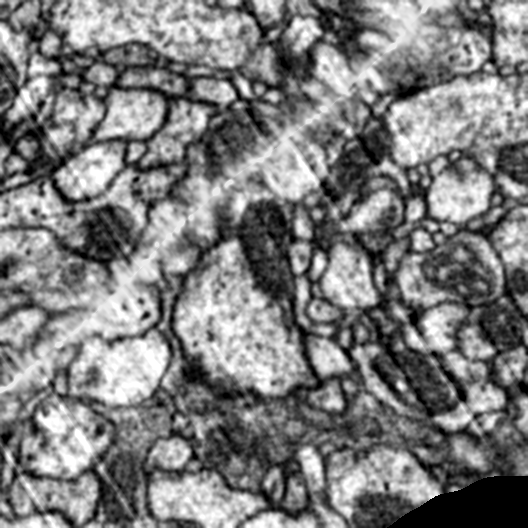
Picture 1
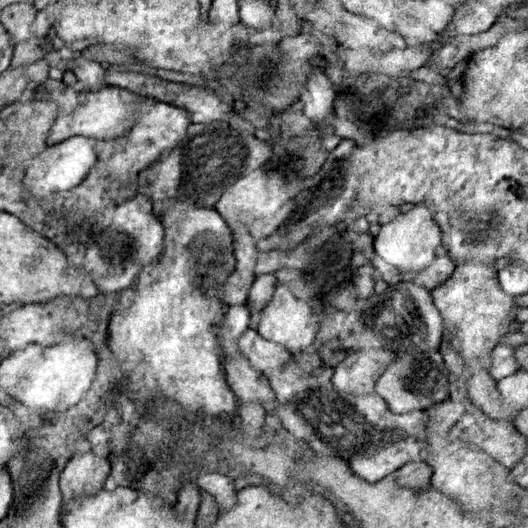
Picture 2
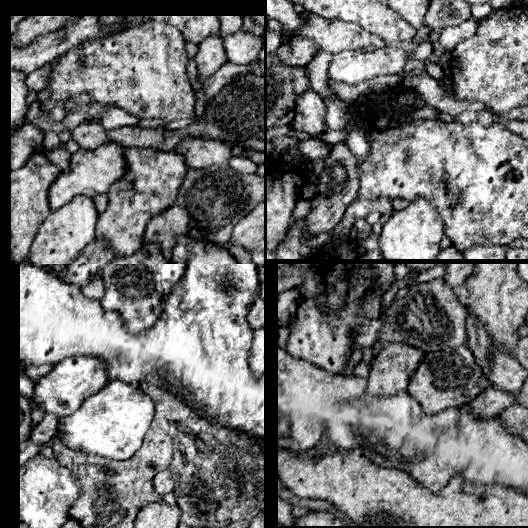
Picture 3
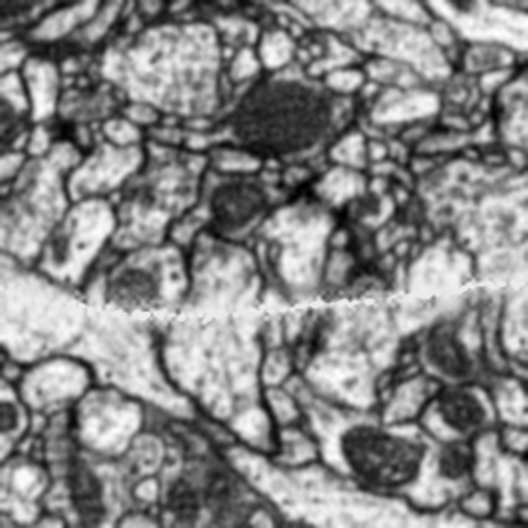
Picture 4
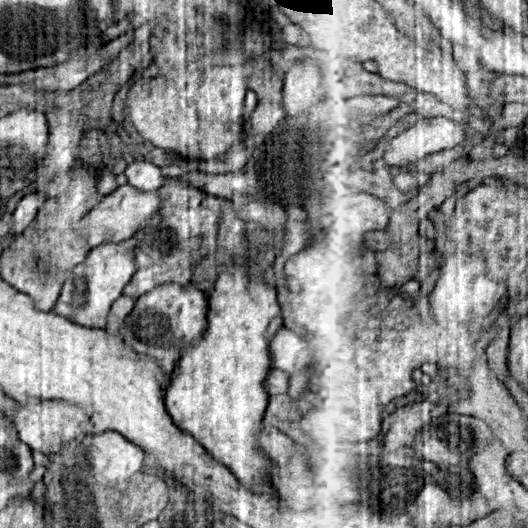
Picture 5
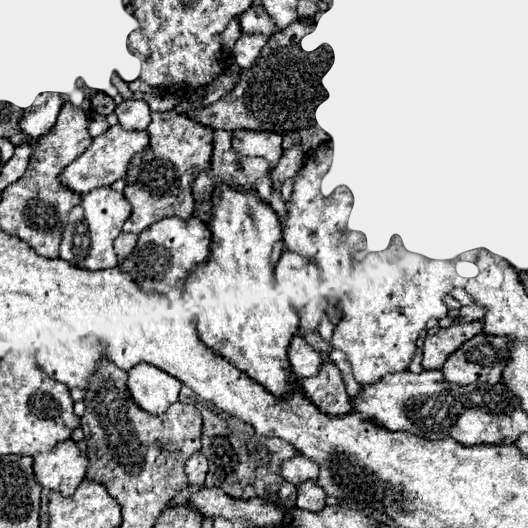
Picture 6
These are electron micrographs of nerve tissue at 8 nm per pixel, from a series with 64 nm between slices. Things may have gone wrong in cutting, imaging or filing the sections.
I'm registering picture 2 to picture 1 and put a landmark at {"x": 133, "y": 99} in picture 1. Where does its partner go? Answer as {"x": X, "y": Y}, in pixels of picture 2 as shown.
{"x": 115, "y": 97}

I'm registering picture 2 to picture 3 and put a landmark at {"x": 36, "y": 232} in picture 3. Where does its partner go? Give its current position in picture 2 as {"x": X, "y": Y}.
{"x": 29, "y": 168}

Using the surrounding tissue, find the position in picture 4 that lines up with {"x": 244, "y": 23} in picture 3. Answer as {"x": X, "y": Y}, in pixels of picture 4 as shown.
{"x": 281, "y": 30}

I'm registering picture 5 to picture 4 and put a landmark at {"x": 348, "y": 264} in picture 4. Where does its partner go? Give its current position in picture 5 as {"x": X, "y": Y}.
{"x": 368, "y": 291}

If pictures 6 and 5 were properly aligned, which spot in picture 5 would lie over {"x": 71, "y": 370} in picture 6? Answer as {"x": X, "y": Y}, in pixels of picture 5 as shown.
{"x": 36, "y": 431}

